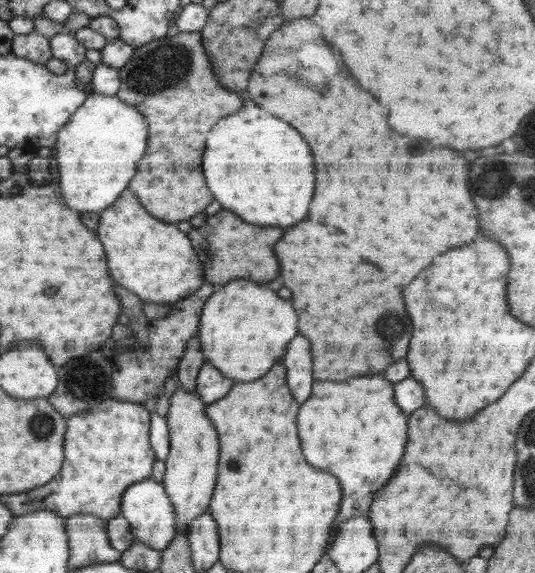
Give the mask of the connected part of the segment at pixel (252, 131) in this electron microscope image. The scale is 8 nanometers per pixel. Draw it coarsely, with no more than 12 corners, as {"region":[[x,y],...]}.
{"region":[[249,101],[207,137],[215,201],[291,227],[315,189],[311,147]]}

